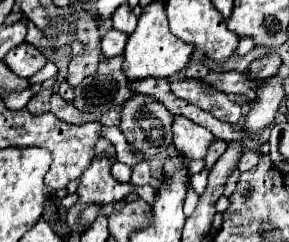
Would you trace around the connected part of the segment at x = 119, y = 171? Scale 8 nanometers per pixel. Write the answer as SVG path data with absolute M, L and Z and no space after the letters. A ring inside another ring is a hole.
M115 162L113 168L111 168L111 174L117 182L129 182L129 176L131 176L131 168L127 164L121 164L121 162Z

